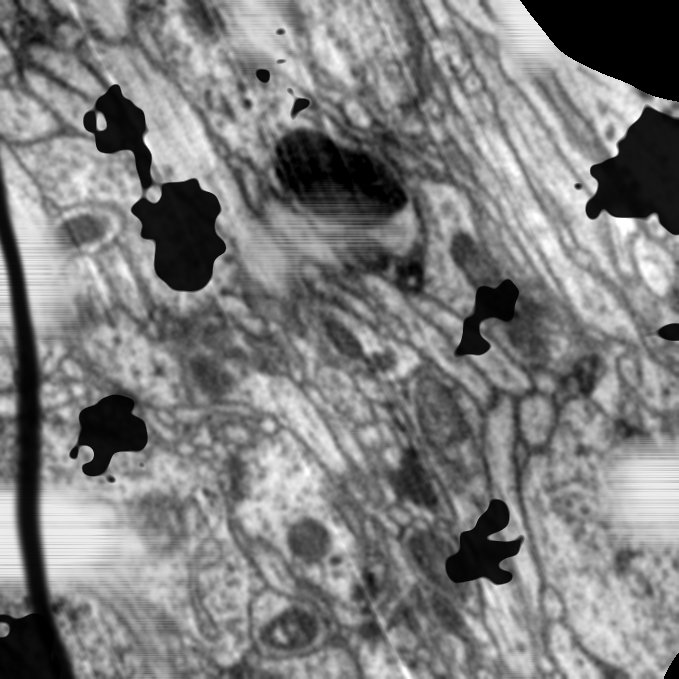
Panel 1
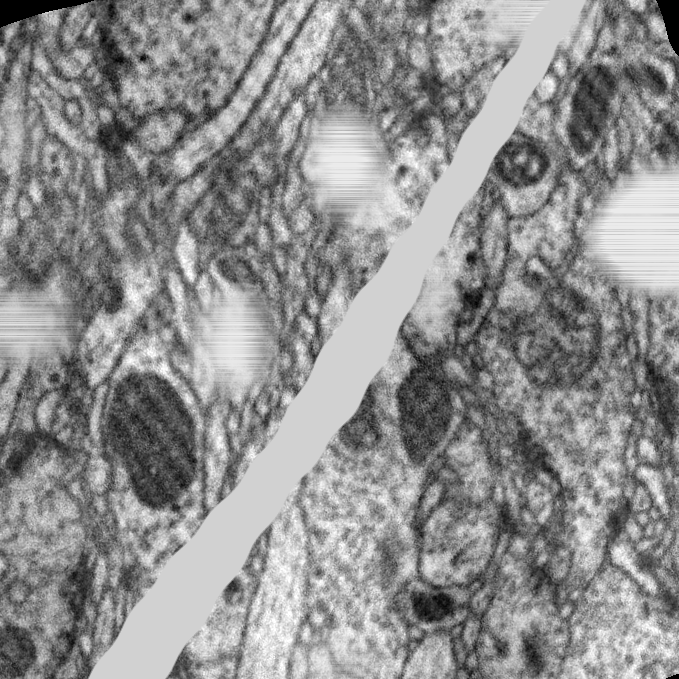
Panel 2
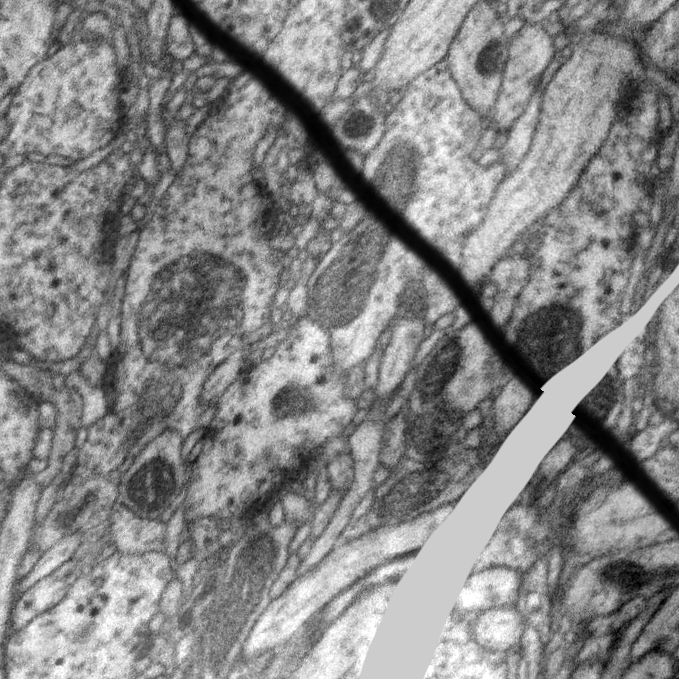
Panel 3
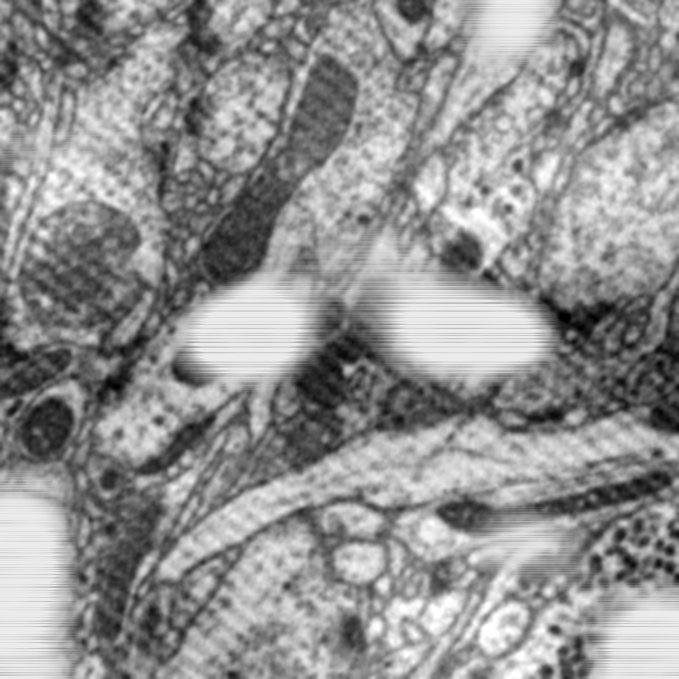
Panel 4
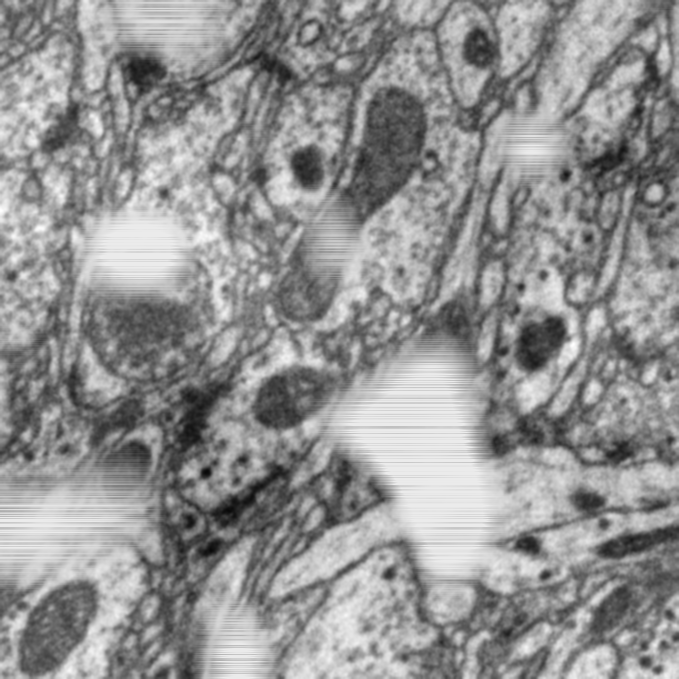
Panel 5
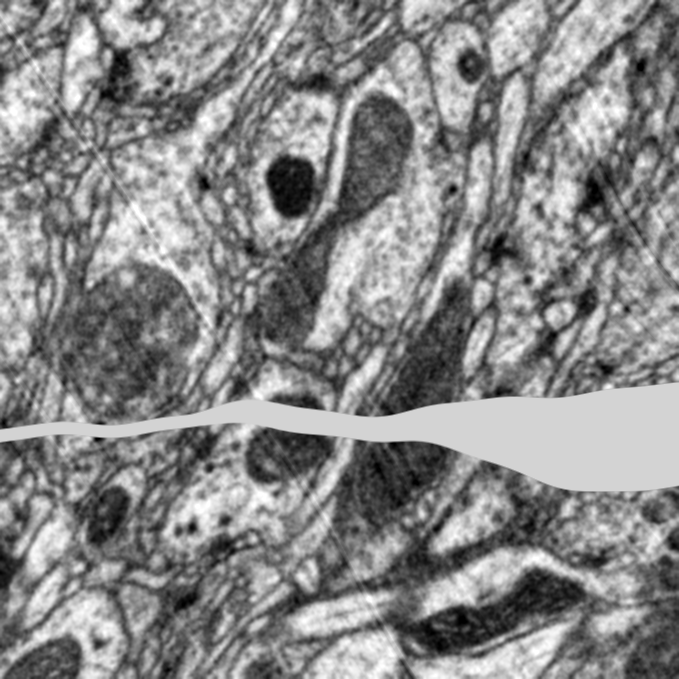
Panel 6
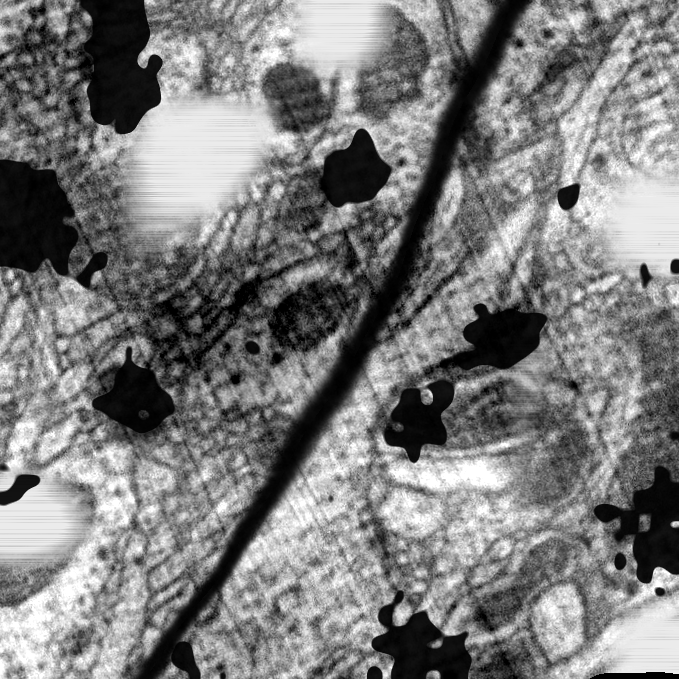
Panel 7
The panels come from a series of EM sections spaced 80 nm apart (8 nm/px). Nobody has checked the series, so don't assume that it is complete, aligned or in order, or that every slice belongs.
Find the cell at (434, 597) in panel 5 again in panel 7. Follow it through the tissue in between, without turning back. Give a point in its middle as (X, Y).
(410, 515)

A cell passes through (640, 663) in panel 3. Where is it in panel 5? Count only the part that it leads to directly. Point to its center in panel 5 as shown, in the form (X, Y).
(592, 670)

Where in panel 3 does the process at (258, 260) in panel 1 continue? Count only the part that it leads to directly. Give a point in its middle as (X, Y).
(576, 108)

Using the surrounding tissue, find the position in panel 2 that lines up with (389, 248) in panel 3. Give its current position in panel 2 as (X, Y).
(397, 462)

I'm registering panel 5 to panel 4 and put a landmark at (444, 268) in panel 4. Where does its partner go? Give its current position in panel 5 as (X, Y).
(516, 304)

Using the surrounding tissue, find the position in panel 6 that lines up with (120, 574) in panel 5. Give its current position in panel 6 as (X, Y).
(97, 642)

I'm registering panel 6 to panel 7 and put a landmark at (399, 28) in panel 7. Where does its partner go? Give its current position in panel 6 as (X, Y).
(384, 107)

